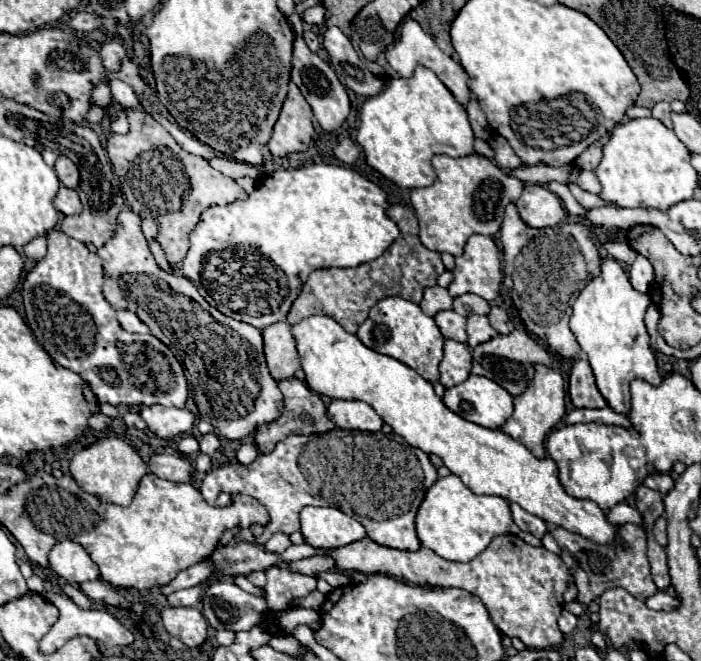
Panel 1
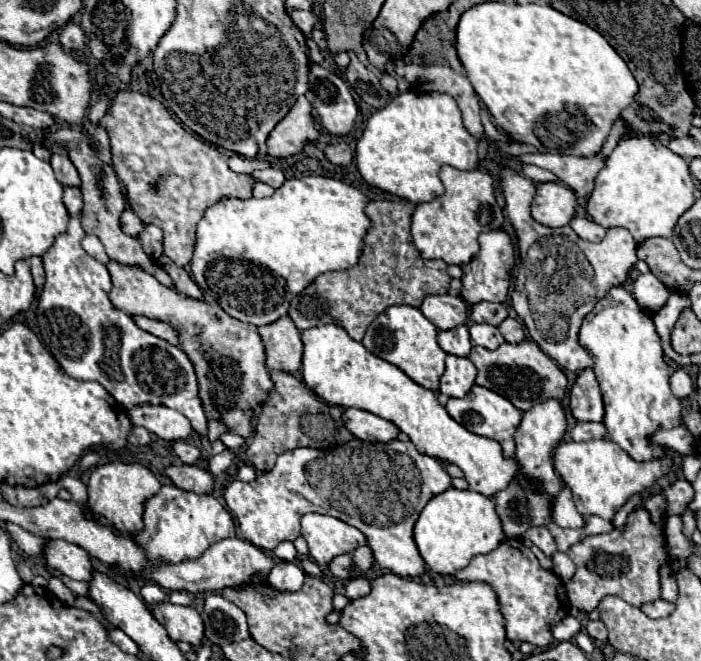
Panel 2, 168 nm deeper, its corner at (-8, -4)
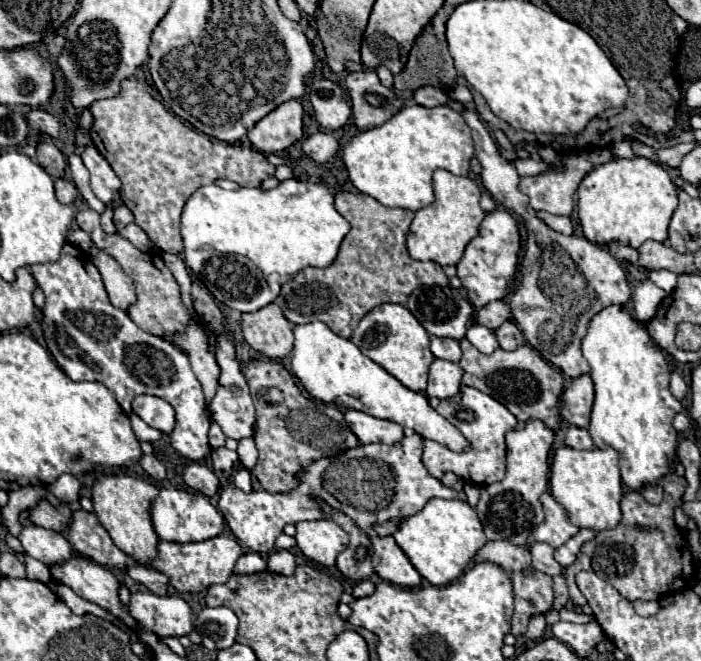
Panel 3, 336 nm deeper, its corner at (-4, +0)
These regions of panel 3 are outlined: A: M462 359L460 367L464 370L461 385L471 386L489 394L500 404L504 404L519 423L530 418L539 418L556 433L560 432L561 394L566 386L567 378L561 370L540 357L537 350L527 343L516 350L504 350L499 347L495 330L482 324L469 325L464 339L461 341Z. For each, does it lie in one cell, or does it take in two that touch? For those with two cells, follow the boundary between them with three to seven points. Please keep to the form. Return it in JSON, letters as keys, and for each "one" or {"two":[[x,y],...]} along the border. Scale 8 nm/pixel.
{"A":{"two":[[464,337],[479,351],[486,354],[498,347]]}}

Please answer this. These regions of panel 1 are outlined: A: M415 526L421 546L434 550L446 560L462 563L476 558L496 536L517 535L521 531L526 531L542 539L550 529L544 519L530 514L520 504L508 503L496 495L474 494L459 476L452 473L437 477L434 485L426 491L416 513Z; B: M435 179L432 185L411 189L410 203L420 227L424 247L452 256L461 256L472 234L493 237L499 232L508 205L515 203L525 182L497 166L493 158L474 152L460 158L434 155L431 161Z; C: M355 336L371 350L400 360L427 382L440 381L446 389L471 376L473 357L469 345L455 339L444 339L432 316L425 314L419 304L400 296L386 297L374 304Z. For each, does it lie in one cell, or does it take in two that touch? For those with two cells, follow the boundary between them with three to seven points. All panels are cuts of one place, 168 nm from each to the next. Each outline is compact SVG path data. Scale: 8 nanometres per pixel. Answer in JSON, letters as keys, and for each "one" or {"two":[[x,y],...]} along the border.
{"A":{"two":[[509,503],[511,518],[521,530]]},"B":"one","C":{"two":[[445,339],[442,346],[443,356],[439,361],[438,367],[439,380]]}}

